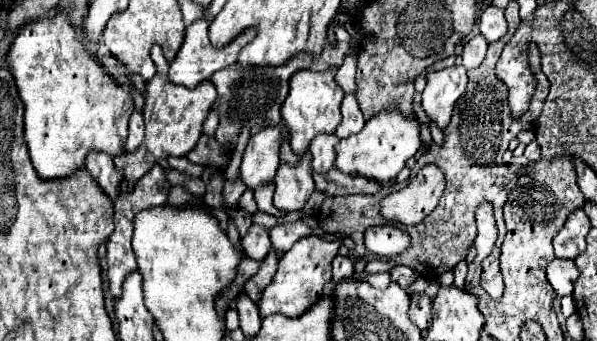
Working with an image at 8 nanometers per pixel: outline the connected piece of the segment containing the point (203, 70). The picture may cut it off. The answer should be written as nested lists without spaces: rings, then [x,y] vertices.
[[[199,19],[195,21],[191,27],[187,27],[185,31],[185,41],[183,41],[183,47],[179,49],[177,57],[171,61],[171,67],[169,67],[169,81],[173,81],[175,85],[185,85],[189,89],[197,87],[199,83],[207,81],[215,71],[221,71],[225,67],[231,67],[237,61],[237,55],[239,51],[255,37],[255,29],[251,29],[251,33],[241,33],[235,41],[231,41],[229,45],[225,45],[223,49],[215,49],[211,43],[209,43],[209,23],[205,19]]]

